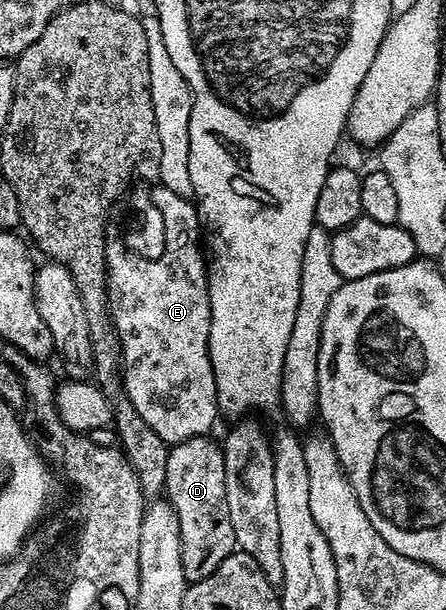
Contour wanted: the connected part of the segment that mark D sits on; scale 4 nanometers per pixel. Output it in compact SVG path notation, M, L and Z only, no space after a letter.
M198 436L180 444L170 445L169 462L165 466L165 496L173 506L179 523L179 537L181 538L181 570L185 574L188 584L201 582L201 578L209 578L213 570L229 554L236 551L233 522L229 522L229 502L225 502L225 458L223 449L207 436Z

